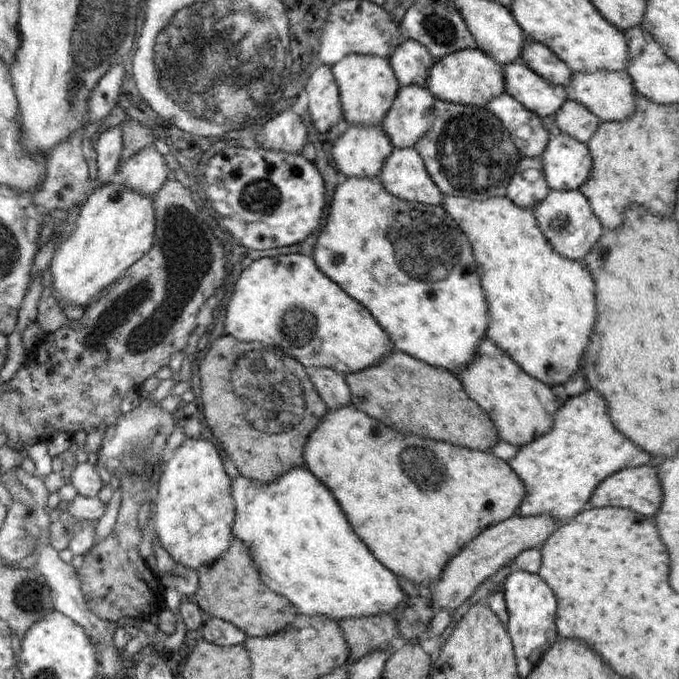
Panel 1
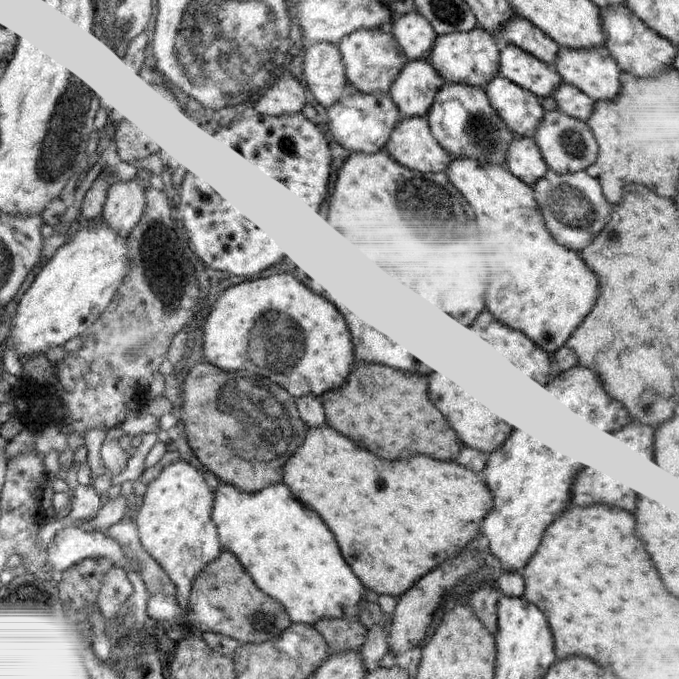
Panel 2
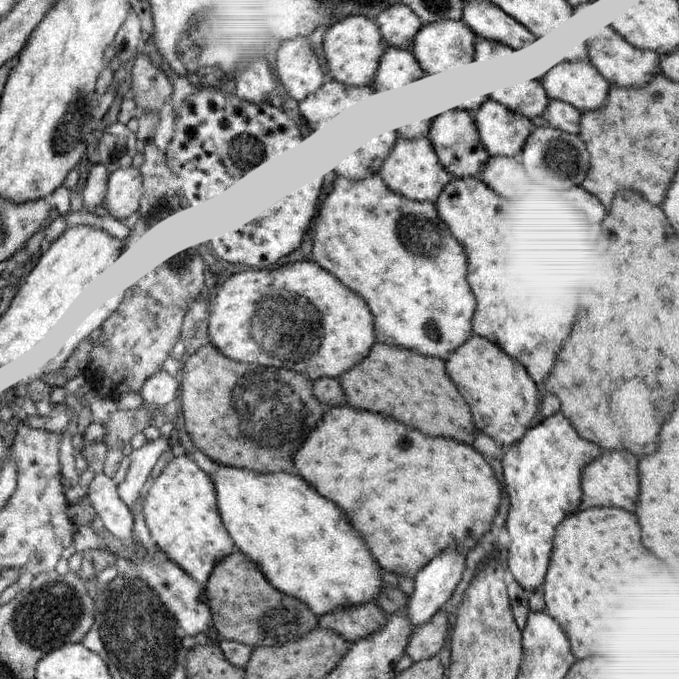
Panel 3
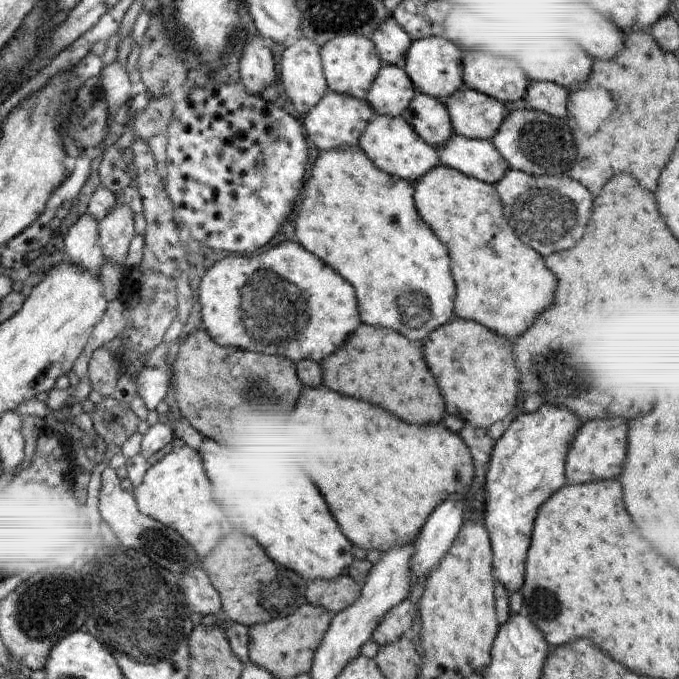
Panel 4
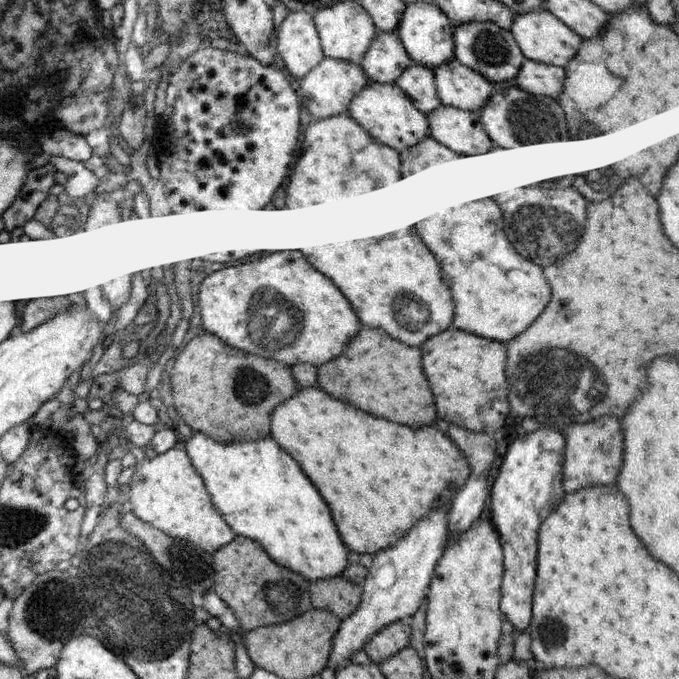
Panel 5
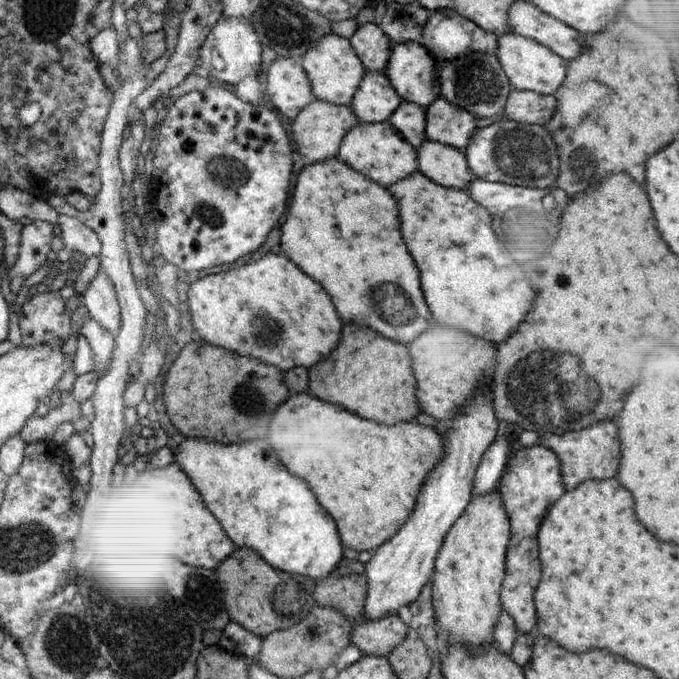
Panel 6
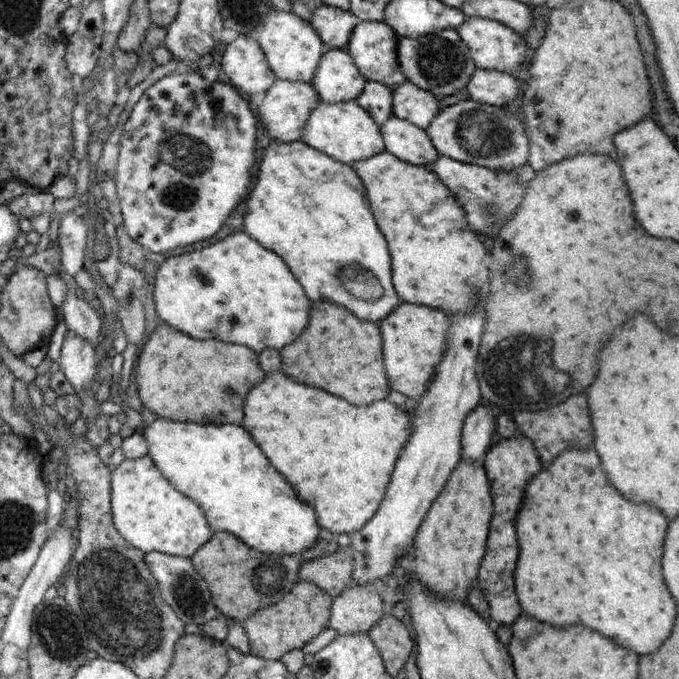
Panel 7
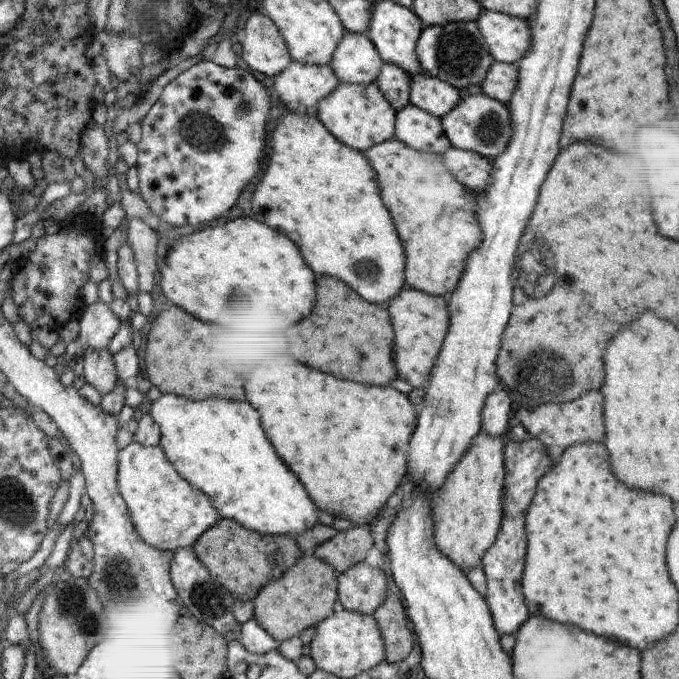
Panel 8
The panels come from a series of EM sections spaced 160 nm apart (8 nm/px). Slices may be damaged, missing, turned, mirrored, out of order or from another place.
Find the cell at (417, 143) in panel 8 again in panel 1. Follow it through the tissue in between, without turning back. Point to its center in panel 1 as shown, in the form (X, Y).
(528, 187)

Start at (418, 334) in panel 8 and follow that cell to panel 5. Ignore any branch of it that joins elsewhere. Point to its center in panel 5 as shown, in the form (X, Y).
(469, 371)

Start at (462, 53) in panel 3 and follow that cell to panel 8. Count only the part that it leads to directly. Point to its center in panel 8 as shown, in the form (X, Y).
(394, 28)

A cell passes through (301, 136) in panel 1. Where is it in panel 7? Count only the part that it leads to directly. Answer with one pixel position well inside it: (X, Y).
(193, 36)

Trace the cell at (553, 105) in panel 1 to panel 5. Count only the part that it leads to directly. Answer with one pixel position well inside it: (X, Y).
(493, 51)

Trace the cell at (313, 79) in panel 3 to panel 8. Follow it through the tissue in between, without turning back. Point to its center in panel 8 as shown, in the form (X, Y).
(263, 47)

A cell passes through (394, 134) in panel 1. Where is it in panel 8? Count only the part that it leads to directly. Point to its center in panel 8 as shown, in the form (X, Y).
(358, 62)

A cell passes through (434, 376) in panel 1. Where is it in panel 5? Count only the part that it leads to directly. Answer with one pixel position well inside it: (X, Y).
(384, 378)

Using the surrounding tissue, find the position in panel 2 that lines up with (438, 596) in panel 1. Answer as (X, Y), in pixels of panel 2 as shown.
(416, 622)

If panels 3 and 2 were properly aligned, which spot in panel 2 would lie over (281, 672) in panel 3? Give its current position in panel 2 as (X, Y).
(267, 663)

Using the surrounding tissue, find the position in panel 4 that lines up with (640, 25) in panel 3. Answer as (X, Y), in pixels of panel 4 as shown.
(635, 8)

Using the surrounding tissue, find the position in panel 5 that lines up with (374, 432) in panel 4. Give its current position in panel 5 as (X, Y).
(379, 448)

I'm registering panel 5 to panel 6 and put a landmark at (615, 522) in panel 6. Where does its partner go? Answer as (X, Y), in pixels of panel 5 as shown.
(612, 524)

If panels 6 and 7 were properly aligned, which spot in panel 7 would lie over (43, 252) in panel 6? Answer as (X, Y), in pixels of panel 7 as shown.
(19, 243)

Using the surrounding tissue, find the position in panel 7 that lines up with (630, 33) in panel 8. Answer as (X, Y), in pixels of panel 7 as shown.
(597, 29)

